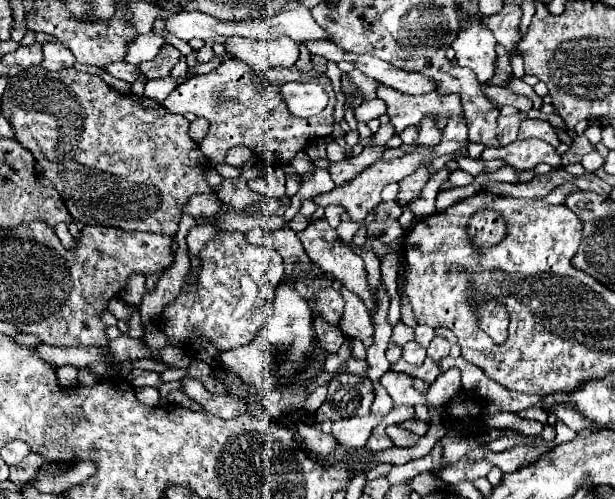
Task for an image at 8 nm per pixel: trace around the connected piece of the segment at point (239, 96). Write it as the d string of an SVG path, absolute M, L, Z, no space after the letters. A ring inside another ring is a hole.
M235 58L225 60L209 74L187 78L161 104L173 114L193 112L209 120L211 124L209 134L199 142L199 148L209 158L211 164L221 164L227 150L237 144L249 146L253 154L259 156L265 164L276 164L275 162L288 164L299 148L303 148L314 138L329 136L333 132L331 124L333 124L336 94L326 75L317 77L316 80L329 95L327 108L319 116L295 117L288 110L283 96L279 96L279 88L285 82L301 79L300 73L289 68L271 68L267 76L269 76L269 86L259 84L259 76L255 76L255 72L251 72L251 68L243 64L243 60L235 60Z

